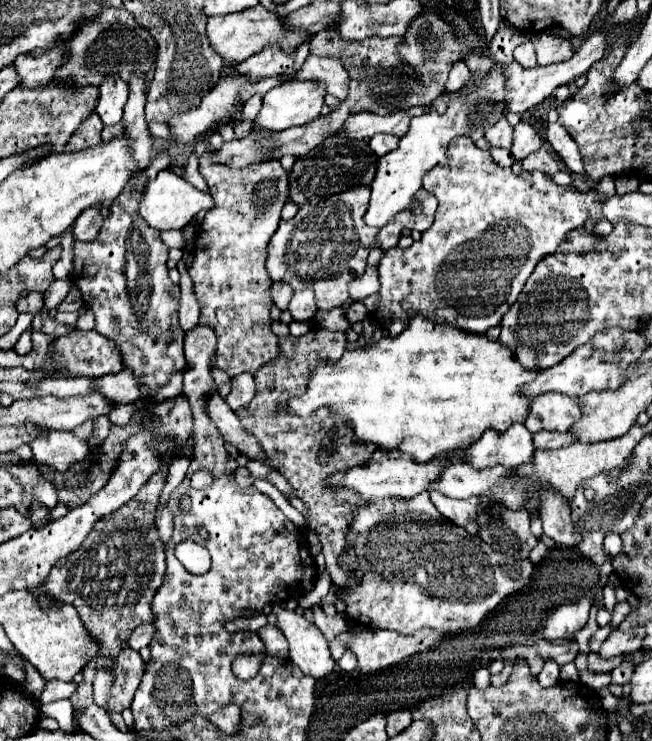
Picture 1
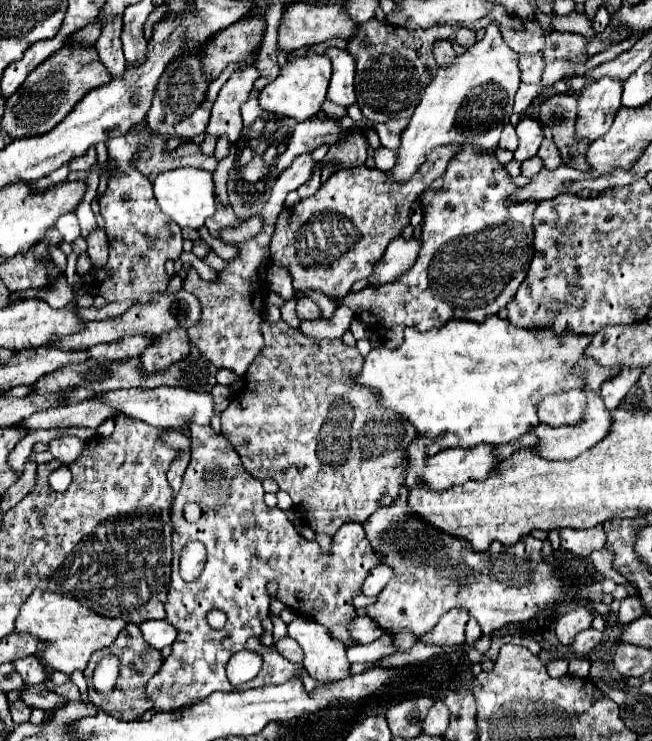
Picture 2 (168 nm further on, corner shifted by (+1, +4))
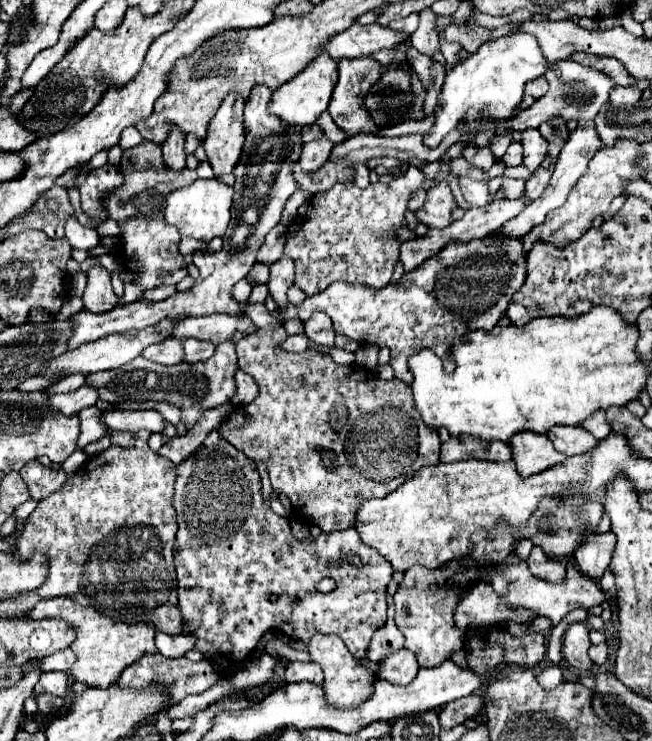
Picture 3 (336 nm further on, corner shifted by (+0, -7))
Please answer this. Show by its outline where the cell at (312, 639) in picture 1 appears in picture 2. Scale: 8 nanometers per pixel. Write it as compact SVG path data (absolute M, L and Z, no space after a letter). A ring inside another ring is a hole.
M298 616L288 624L288 636L300 644L304 652L302 664L314 680L342 680L350 674L350 662L344 656L346 646L332 638L322 624Z

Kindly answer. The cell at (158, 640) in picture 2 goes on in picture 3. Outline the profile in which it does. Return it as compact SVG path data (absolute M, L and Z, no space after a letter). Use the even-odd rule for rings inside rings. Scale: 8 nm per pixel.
M159 631L155 635L155 645L161 655L165 655L169 659L177 659L177 657L183 657L187 651L195 649L195 637L189 633L167 635L167 633Z

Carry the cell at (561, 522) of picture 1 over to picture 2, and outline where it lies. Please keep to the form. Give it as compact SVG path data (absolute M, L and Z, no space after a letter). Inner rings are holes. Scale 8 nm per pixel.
M602 526L586 528L586 530L562 528L560 540L562 540L562 548L566 548L578 556L588 556L592 550L600 550L604 546L606 534L604 534Z

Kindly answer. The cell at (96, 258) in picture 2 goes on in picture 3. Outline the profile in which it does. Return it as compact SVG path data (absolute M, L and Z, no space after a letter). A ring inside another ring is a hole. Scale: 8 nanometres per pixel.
M93 267L89 271L87 289L83 293L85 309L91 313L107 313L117 307L119 297L113 293L111 277L103 267Z

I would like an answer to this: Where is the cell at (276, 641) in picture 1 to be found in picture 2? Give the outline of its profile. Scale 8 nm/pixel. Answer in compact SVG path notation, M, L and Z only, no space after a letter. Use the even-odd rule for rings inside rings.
M284 636L284 638L280 638L280 640L274 642L274 648L276 648L284 658L288 658L288 660L292 660L292 662L302 662L302 652L300 652L300 646L296 644L296 640Z

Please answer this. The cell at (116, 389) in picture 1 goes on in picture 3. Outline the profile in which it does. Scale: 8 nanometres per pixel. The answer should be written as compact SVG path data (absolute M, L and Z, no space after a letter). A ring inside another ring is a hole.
M183 339L183 347L185 347L185 363L205 361L215 351L215 345L213 343L201 341L201 339Z

